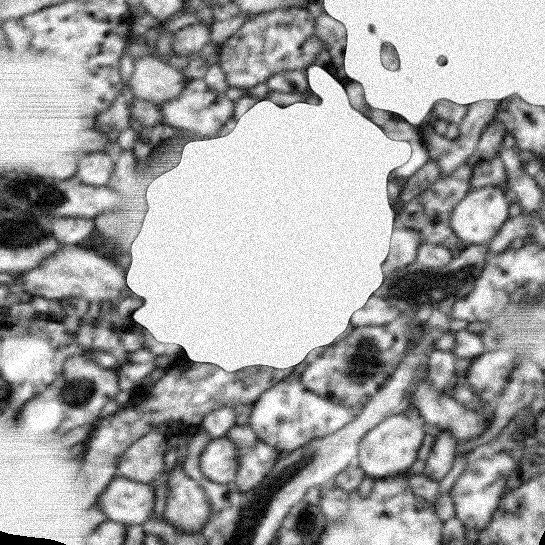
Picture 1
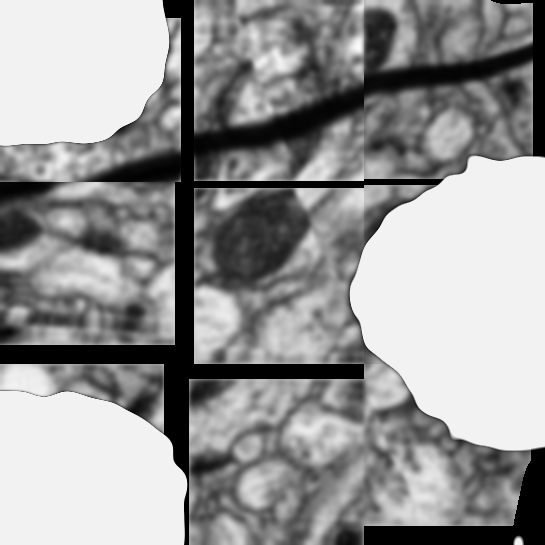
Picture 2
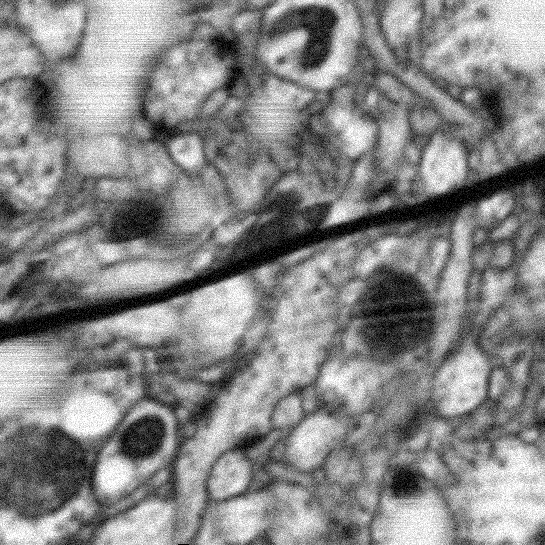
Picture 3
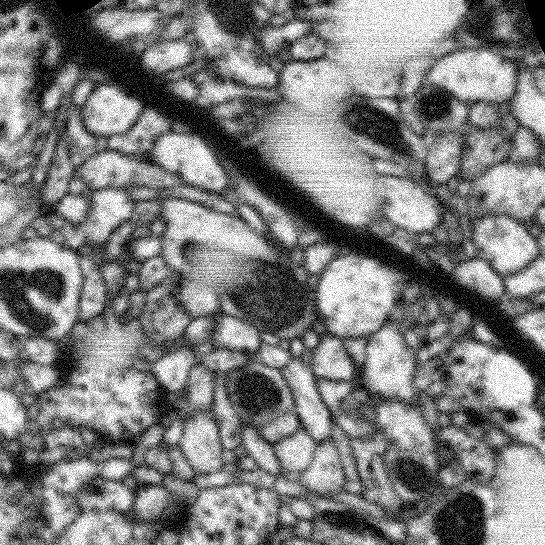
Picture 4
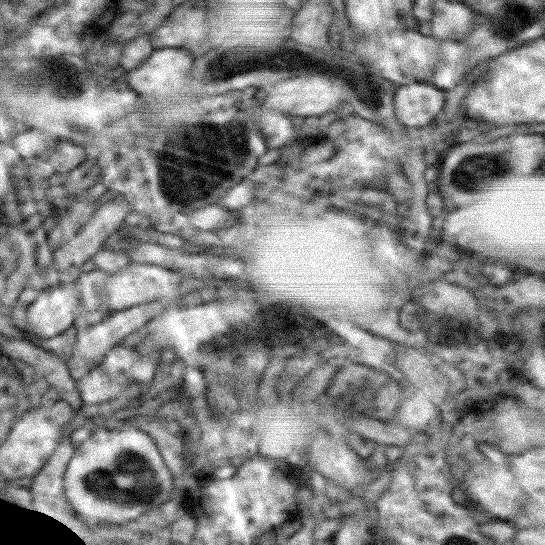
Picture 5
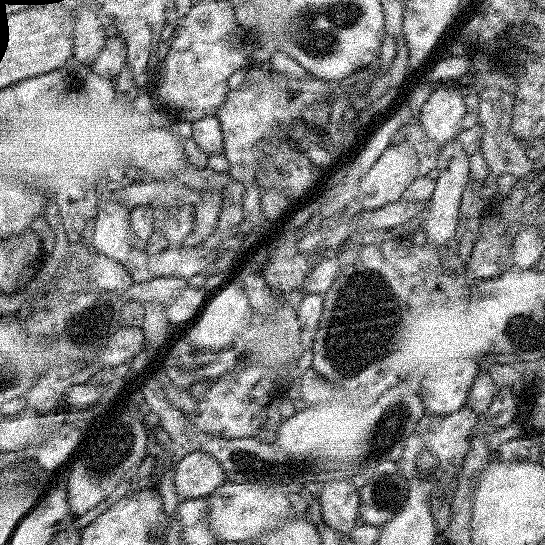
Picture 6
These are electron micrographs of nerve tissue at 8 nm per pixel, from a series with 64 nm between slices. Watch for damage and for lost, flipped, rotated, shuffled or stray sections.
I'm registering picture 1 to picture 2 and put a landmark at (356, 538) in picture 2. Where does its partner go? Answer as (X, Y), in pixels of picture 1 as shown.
(317, 518)

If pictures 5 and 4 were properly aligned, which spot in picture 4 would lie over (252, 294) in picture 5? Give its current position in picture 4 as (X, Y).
(259, 239)

